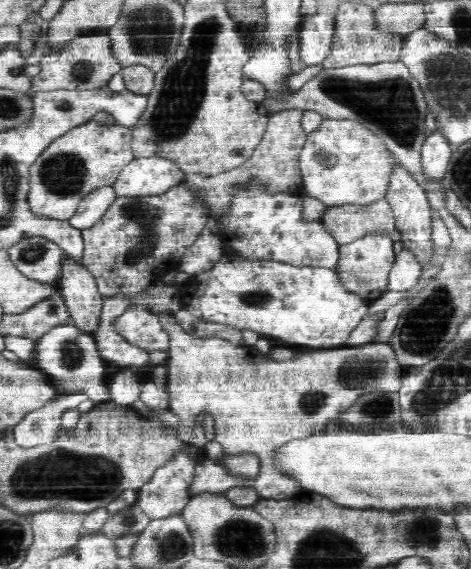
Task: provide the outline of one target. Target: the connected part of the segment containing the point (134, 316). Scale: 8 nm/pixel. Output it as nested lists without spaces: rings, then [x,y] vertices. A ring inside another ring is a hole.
[[[133,308],[123,314],[117,327],[125,339],[150,353],[171,348],[171,333],[161,323],[161,317],[144,308]]]

